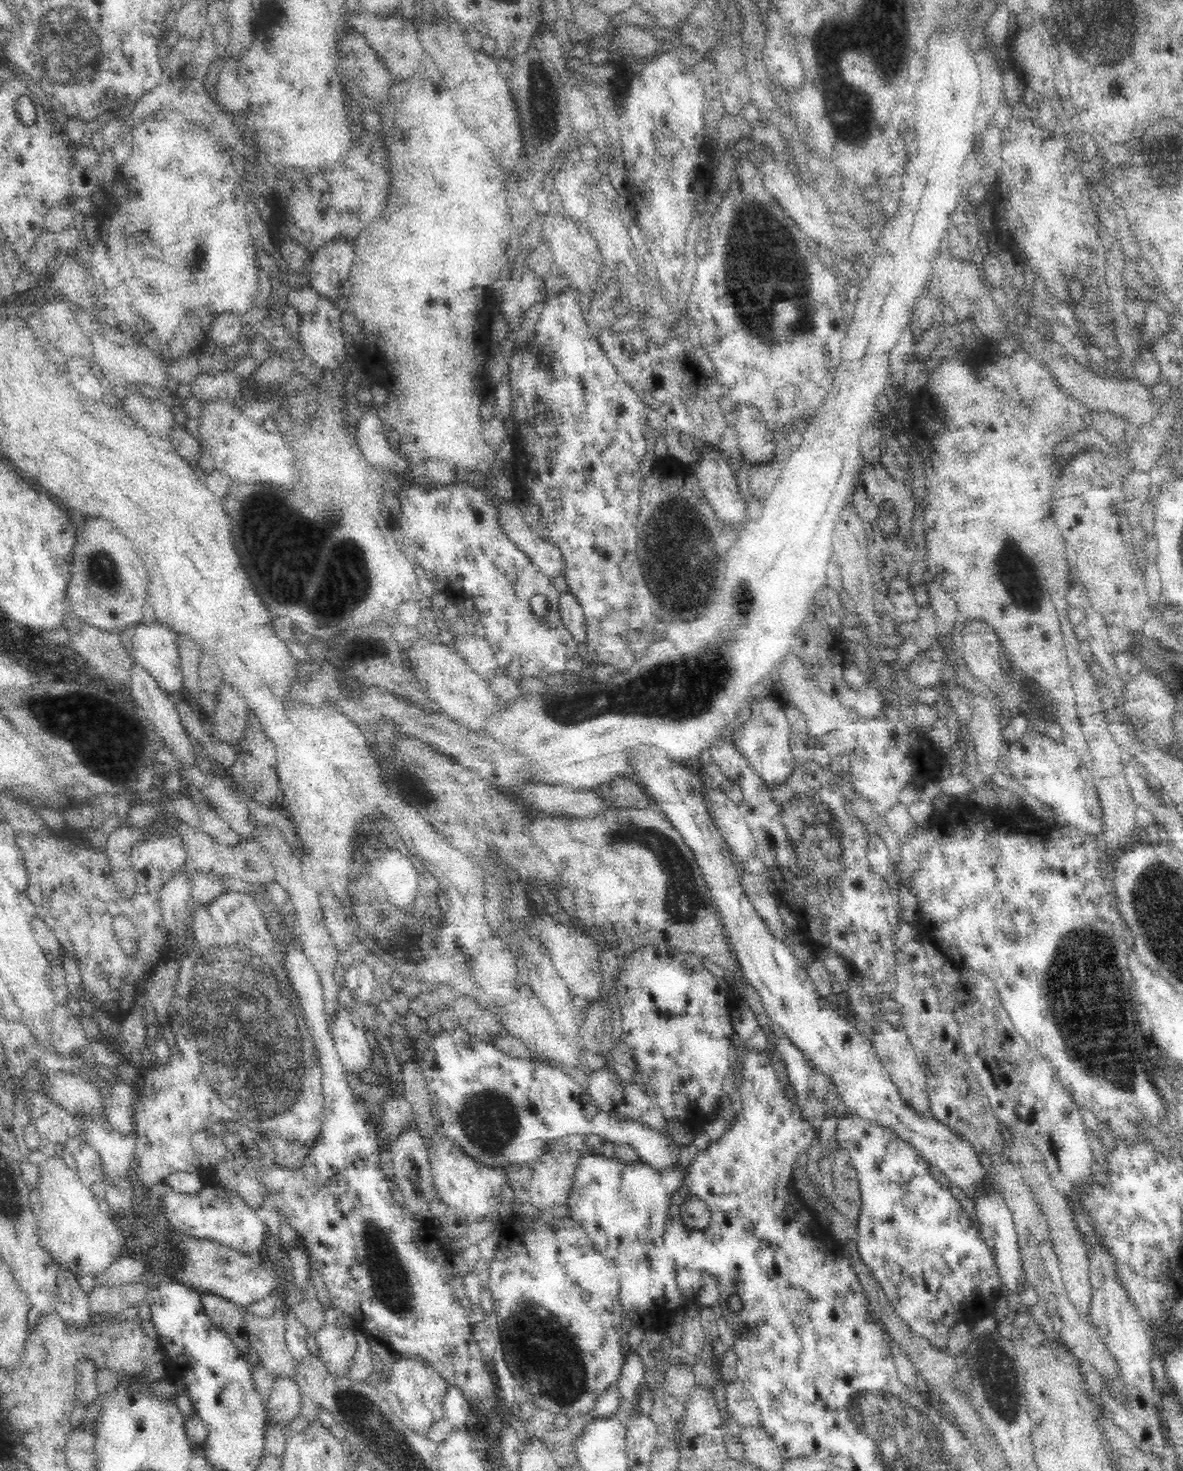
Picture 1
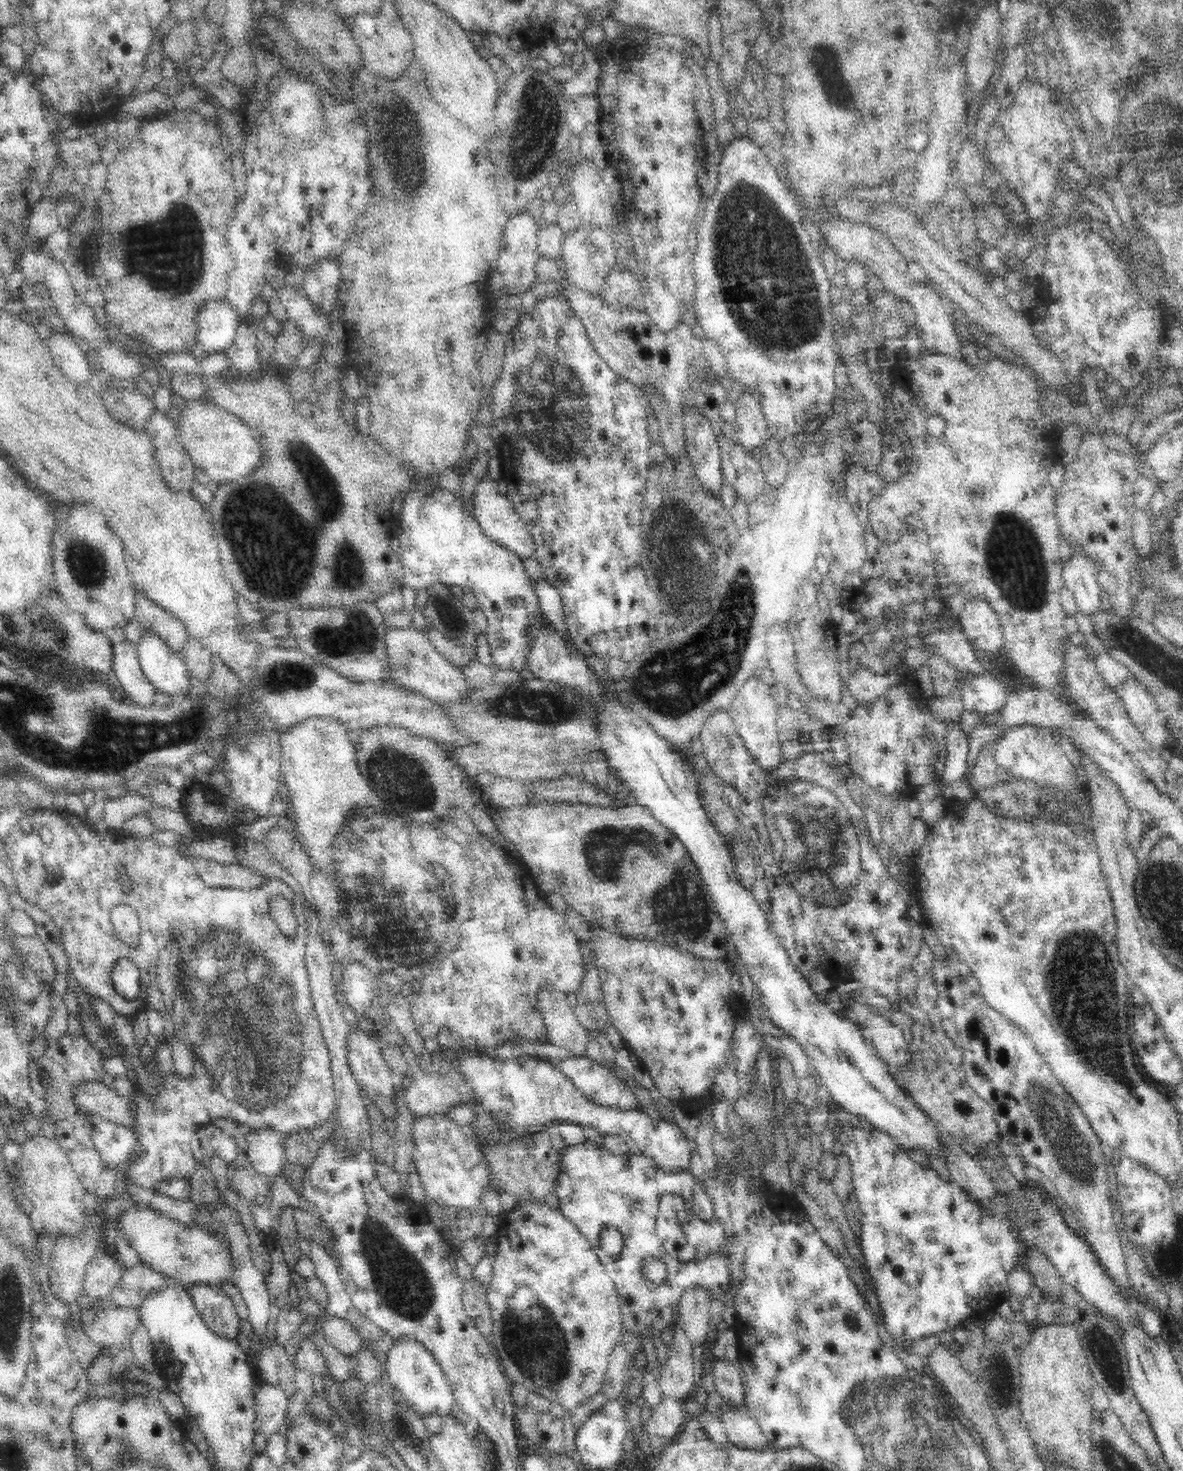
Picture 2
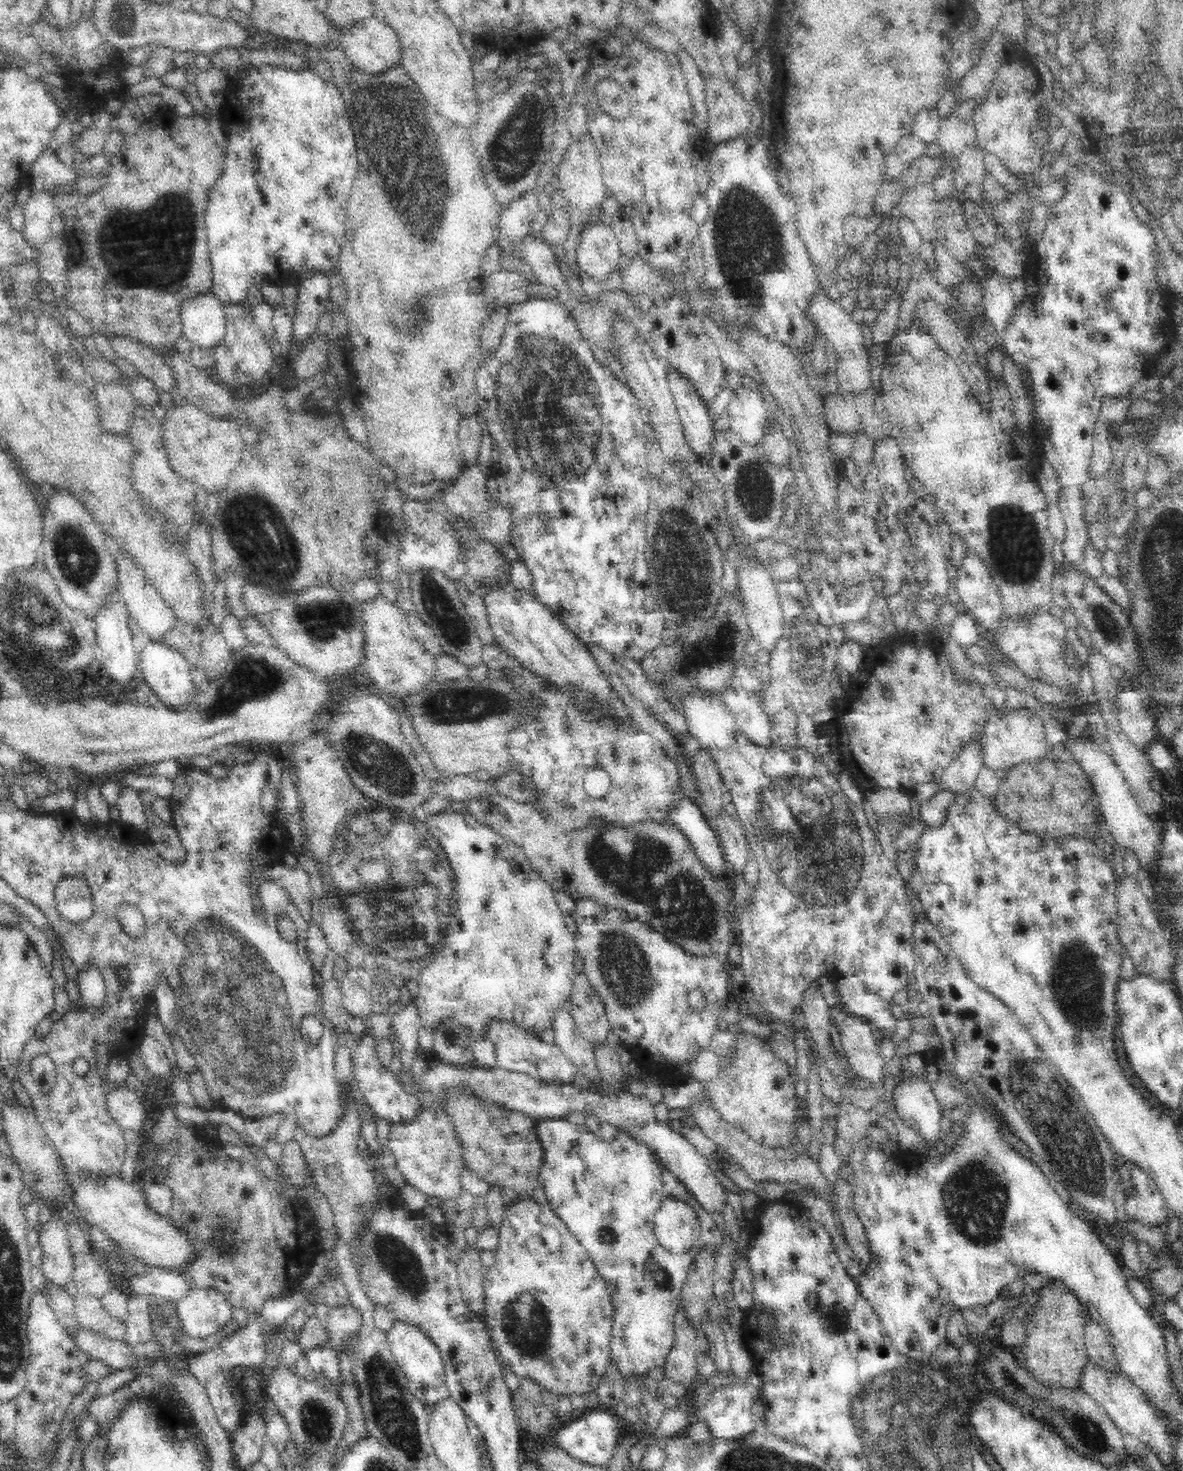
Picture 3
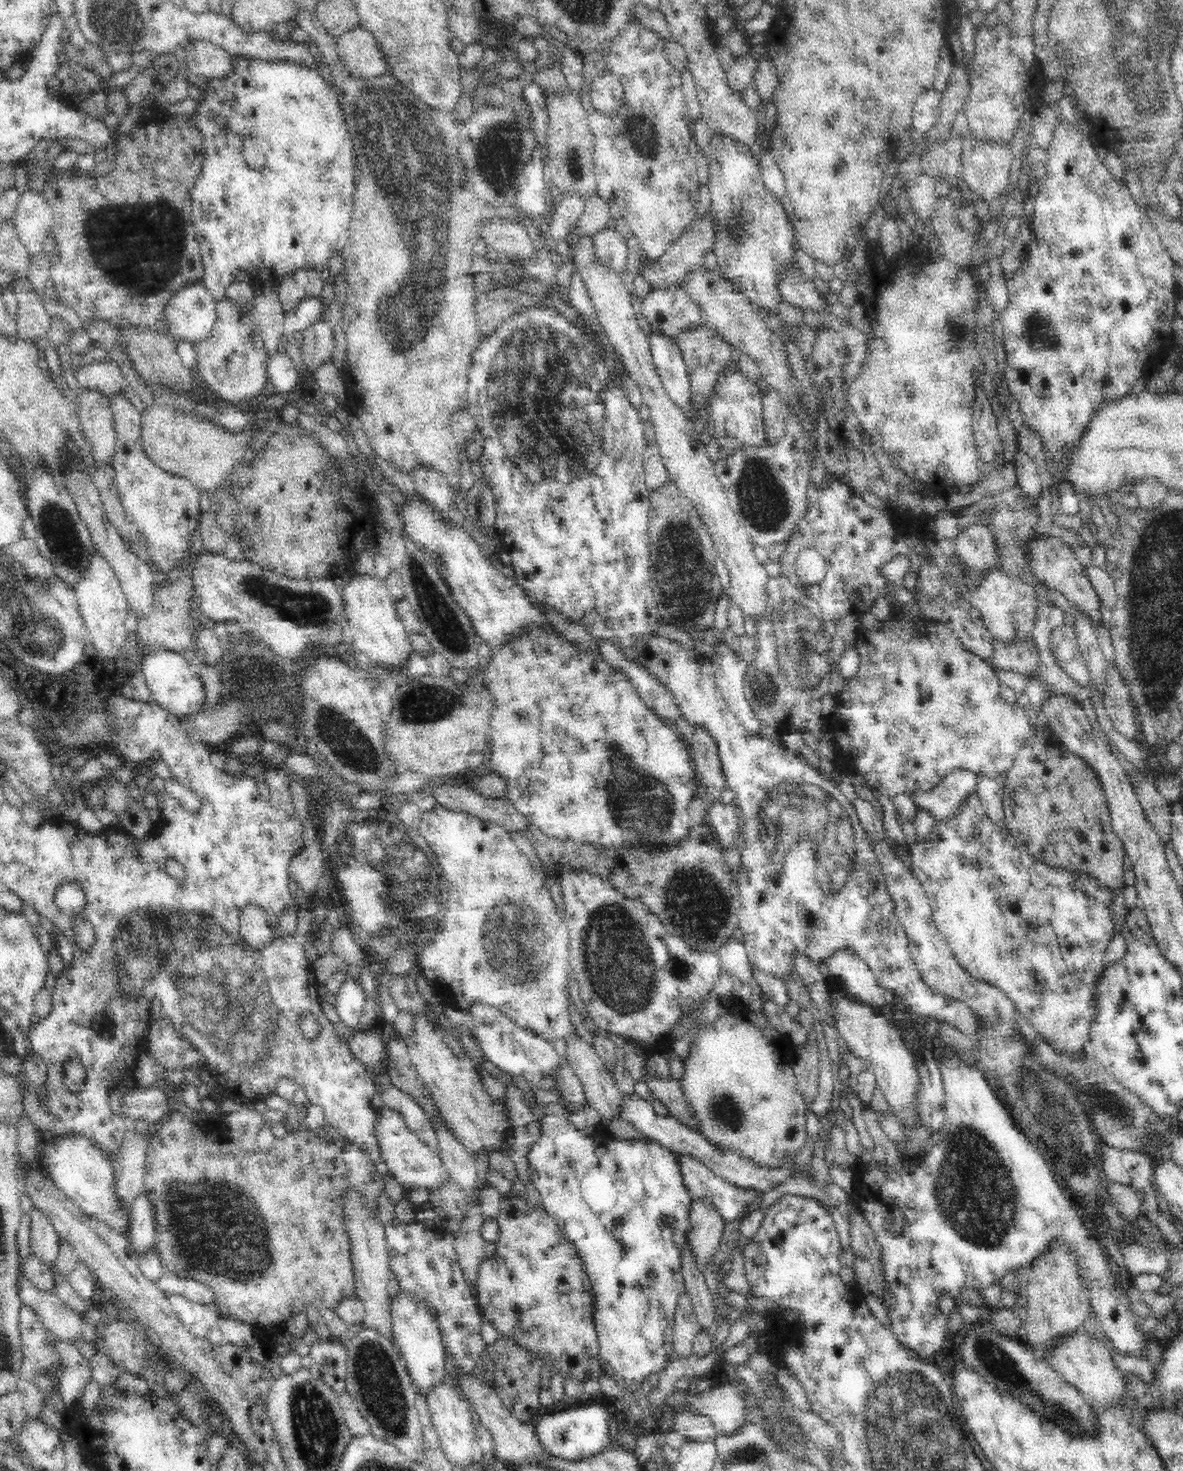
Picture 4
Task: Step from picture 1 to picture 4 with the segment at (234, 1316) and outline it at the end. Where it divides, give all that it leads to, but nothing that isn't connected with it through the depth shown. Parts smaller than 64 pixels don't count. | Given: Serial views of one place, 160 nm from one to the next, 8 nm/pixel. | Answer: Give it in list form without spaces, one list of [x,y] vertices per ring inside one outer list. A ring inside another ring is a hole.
[[[178,1295],[168,1296],[168,1300],[181,1324],[194,1337],[206,1338],[222,1317],[217,1303],[194,1303]]]

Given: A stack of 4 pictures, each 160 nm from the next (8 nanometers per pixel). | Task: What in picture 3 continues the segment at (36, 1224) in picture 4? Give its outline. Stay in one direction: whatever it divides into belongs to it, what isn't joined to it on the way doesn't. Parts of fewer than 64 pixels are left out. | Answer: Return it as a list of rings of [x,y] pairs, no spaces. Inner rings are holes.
[[[55,1217],[42,1232],[40,1232],[40,1245],[44,1247],[44,1260],[42,1272],[49,1282],[66,1291],[72,1282],[75,1254],[70,1244],[70,1234],[67,1227]]]

